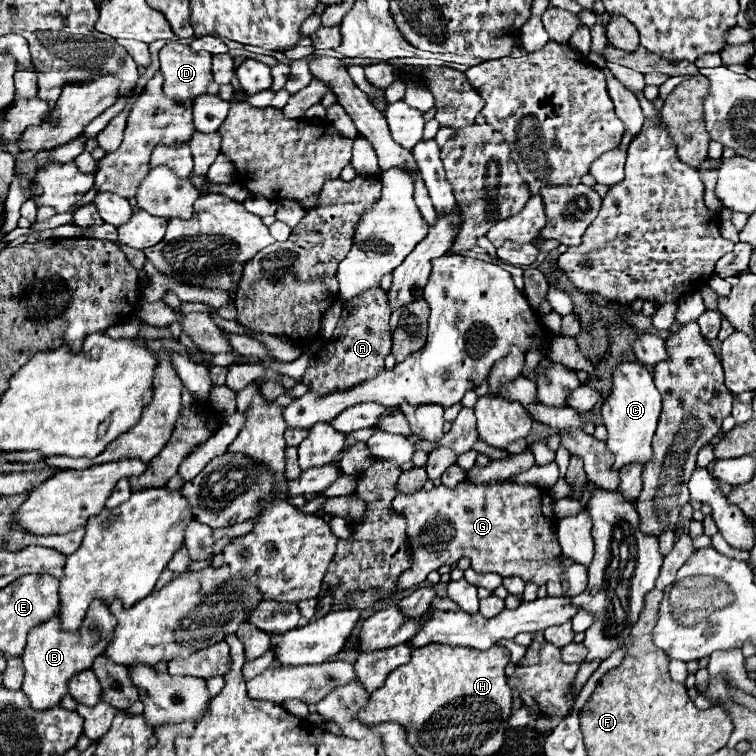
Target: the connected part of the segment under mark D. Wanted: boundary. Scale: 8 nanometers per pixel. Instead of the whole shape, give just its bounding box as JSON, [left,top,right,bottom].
[159,42,213,102]

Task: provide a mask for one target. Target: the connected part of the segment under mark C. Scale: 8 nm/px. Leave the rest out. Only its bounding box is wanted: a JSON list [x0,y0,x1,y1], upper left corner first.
[601,362,661,470]

